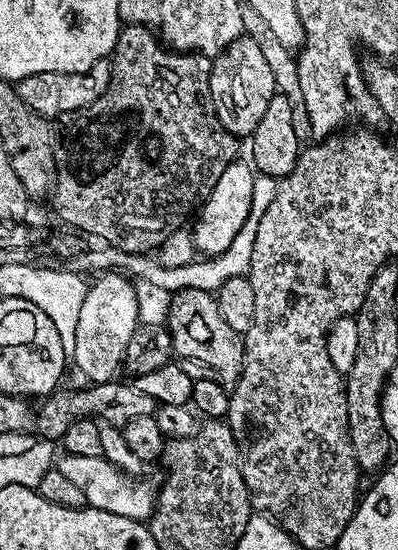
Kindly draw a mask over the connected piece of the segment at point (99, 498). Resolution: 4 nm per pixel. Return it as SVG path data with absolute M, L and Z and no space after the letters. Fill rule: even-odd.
M63 452L57 458L56 467L60 475L66 476L82 492L89 508L108 511L112 515L124 515L124 519L143 523L149 522L154 513L154 503L158 500L158 485L155 482L141 481L141 476L117 469L107 457Z

